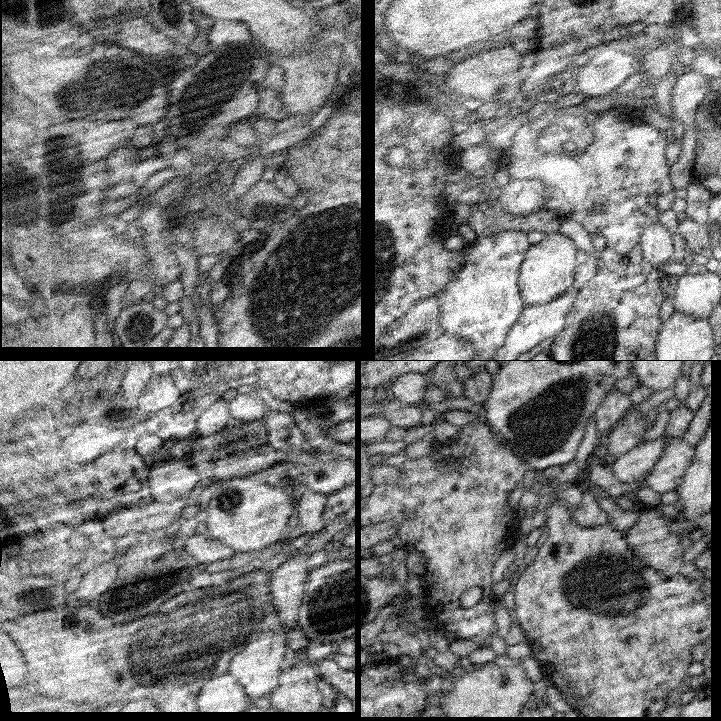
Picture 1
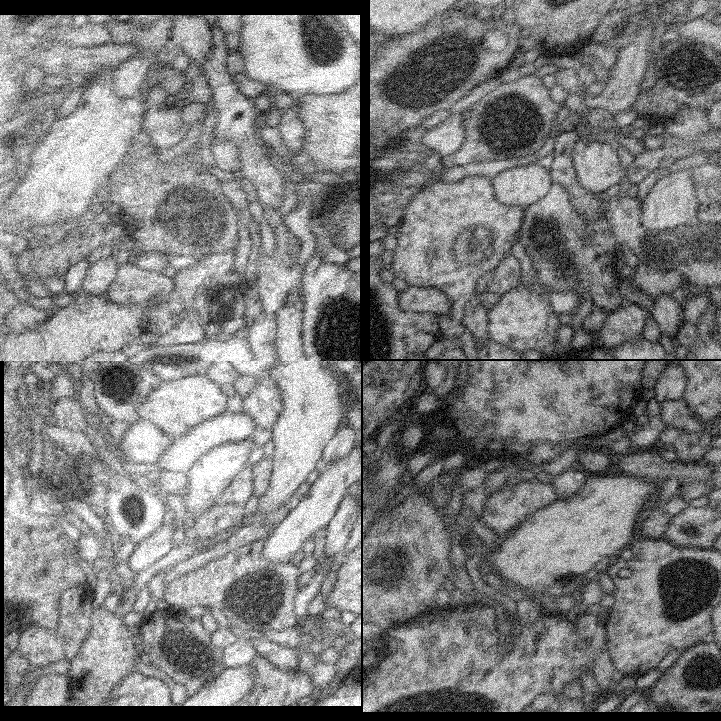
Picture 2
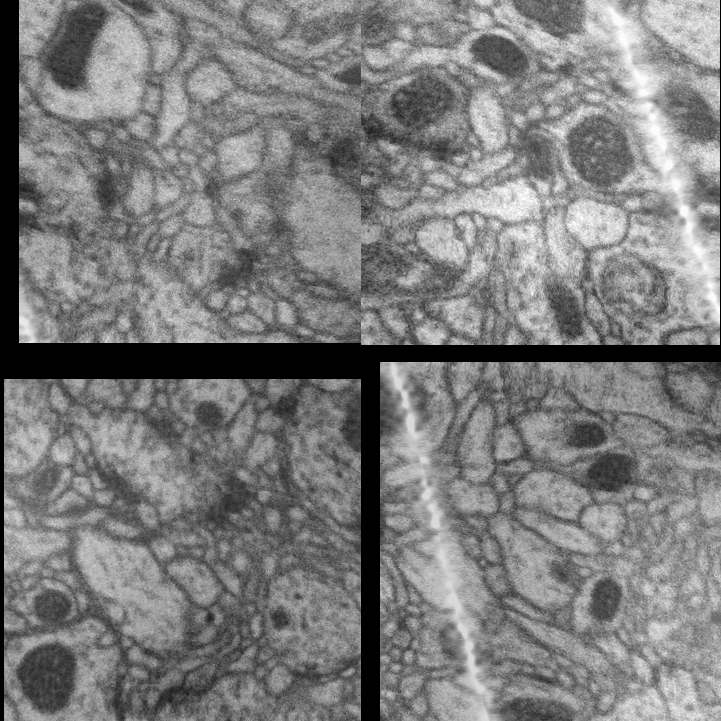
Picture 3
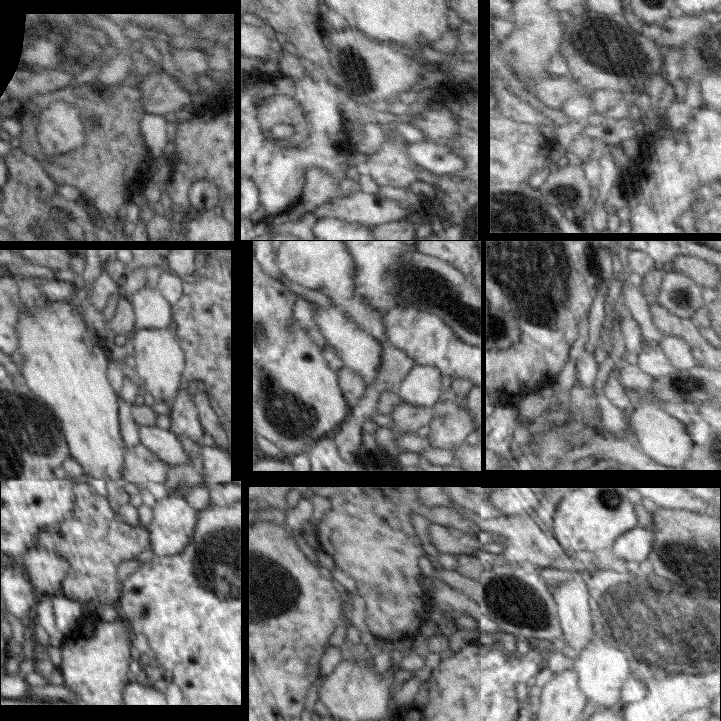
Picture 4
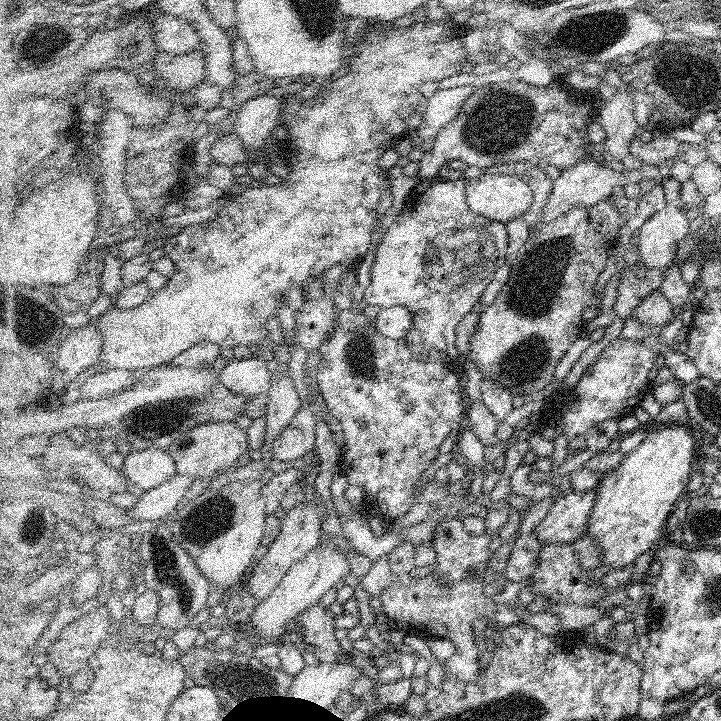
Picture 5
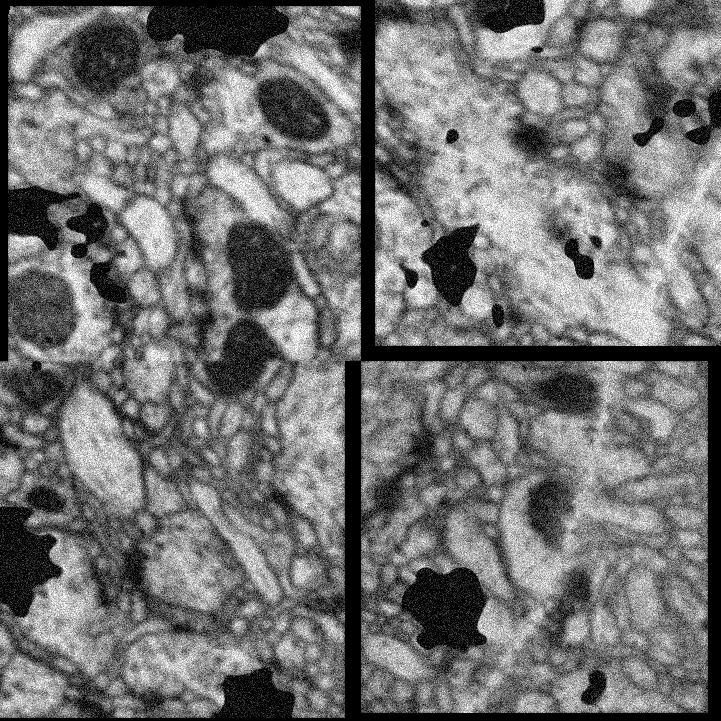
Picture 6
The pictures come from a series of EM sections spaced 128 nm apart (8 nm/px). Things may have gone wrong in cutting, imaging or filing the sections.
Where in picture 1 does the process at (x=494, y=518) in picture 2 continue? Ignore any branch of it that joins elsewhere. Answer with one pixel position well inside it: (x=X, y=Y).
(x=657, y=540)

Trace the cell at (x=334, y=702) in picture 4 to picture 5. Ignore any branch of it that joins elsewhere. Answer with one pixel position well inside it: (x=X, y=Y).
(x=315, y=690)

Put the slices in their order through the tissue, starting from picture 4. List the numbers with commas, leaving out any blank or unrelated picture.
4, 1, 6, 5, 3, 2

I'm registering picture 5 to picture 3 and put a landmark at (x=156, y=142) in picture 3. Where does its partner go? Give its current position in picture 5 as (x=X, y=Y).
(x=242, y=104)

